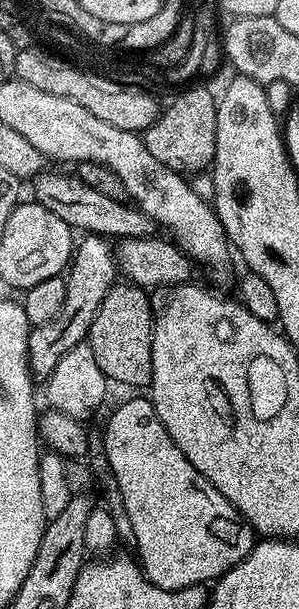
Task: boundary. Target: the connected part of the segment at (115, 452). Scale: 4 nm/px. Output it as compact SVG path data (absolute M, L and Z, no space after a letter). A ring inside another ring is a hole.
M148 396L133 397L113 409L109 422L103 425L105 450L113 478L123 495L123 504L135 531L135 557L145 578L163 591L179 591L192 585L216 582L228 569L235 567L252 551L255 544L253 528L231 502L221 494L175 447L175 439L167 435L167 427L159 419Z

